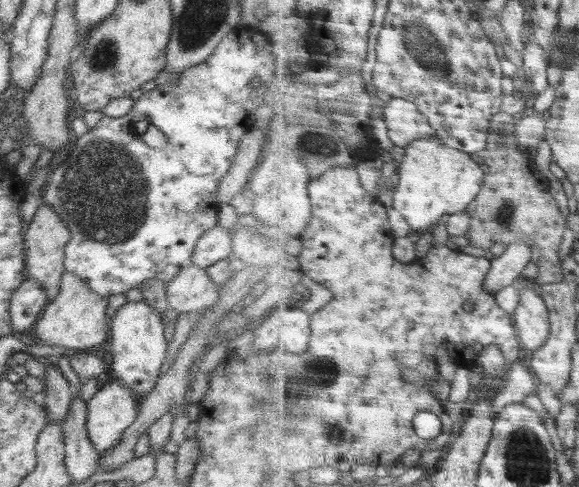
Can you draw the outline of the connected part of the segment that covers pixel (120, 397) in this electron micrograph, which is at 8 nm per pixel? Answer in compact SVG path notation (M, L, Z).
M120 379L109 381L97 389L93 397L87 401L86 429L88 439L100 456L110 448L117 446L122 432L134 423L138 412L138 399L128 388L122 385Z

